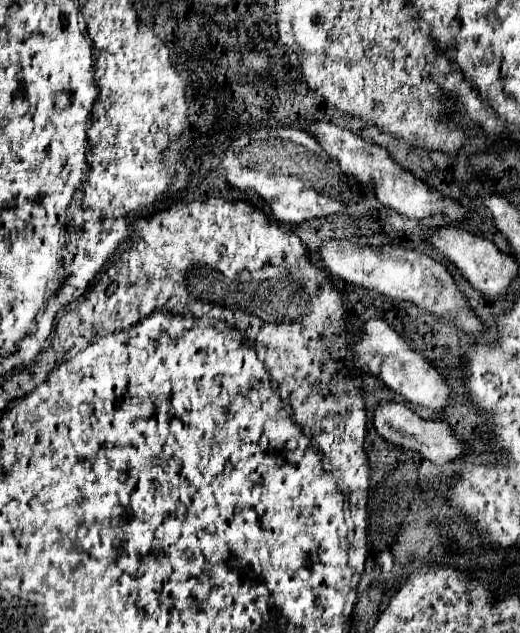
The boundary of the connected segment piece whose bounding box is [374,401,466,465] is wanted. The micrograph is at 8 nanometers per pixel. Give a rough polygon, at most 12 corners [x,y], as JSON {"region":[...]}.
{"region":[[380,403],[374,427],[386,441],[436,465],[462,459],[450,425],[404,403]]}

